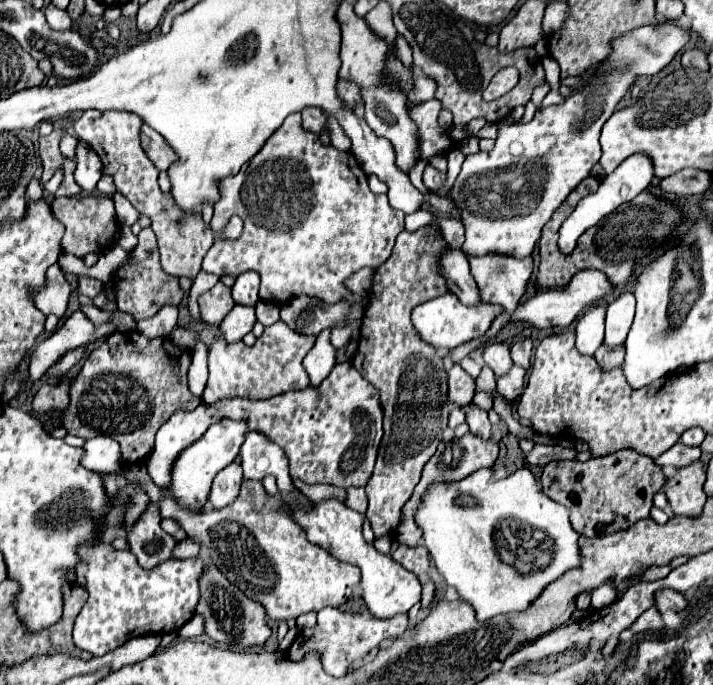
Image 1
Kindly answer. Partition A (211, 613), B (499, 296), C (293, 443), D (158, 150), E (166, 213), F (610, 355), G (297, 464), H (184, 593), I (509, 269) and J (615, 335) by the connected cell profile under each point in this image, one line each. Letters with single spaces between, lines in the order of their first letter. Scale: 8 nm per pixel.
A
B I
C G
D
E
F
H
J

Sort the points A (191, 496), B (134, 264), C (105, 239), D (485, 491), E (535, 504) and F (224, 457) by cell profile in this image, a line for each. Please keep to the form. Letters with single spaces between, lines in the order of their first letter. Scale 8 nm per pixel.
A F
B
C
D E

